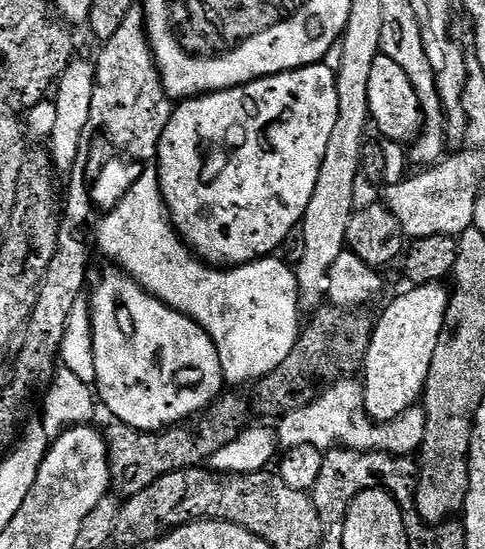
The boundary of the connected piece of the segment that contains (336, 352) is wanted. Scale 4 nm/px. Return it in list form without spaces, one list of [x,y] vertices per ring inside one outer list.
[[[323,304],[313,311],[310,327],[303,329],[298,335],[292,352],[268,376],[253,383],[254,395],[249,395],[248,406],[262,418],[280,420],[286,414],[296,412],[296,408],[304,408],[312,404],[320,393],[323,384],[330,384],[342,376],[354,376],[366,363],[366,353],[370,343],[370,333],[374,331],[375,319],[369,318],[366,312],[347,312]]]

